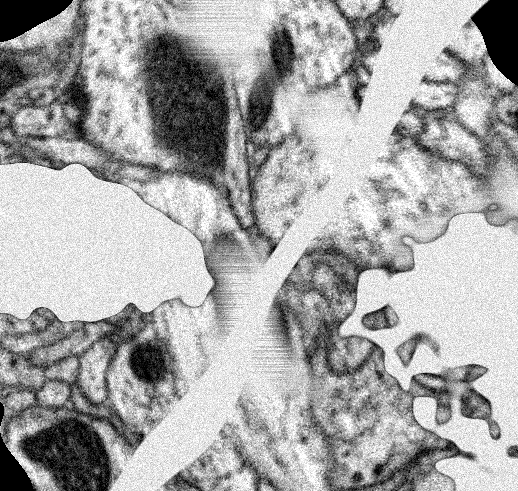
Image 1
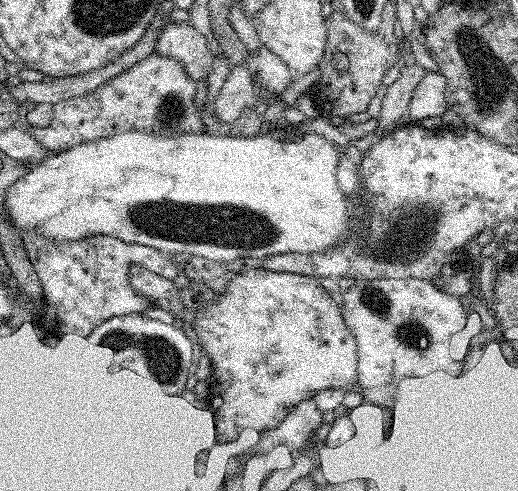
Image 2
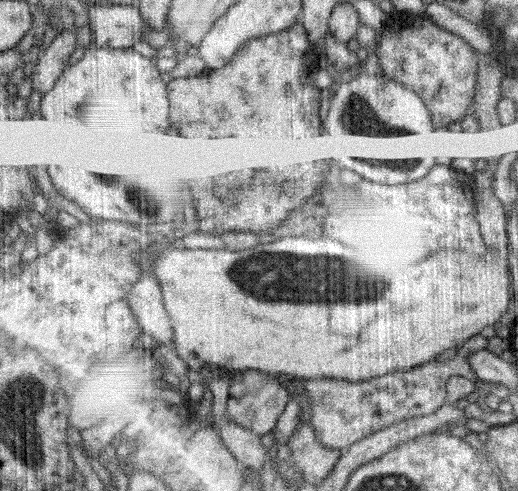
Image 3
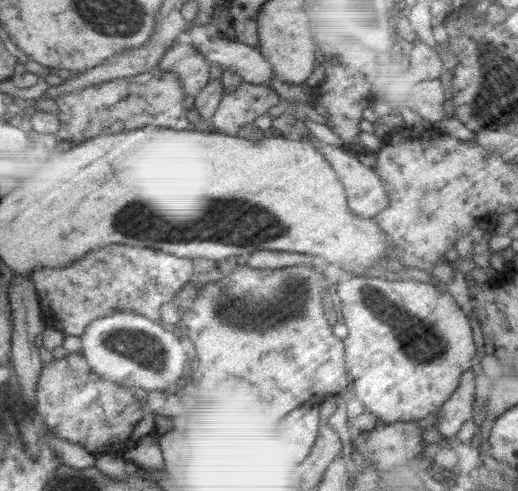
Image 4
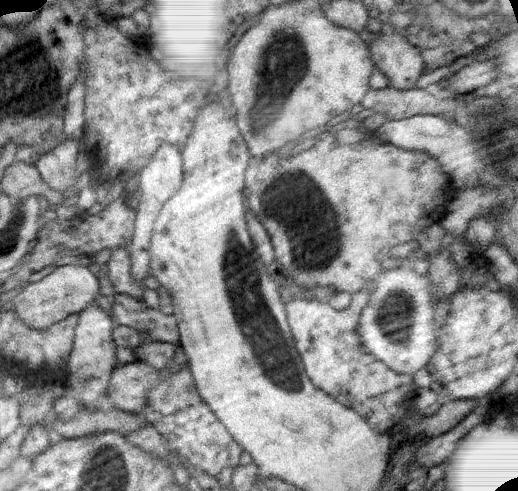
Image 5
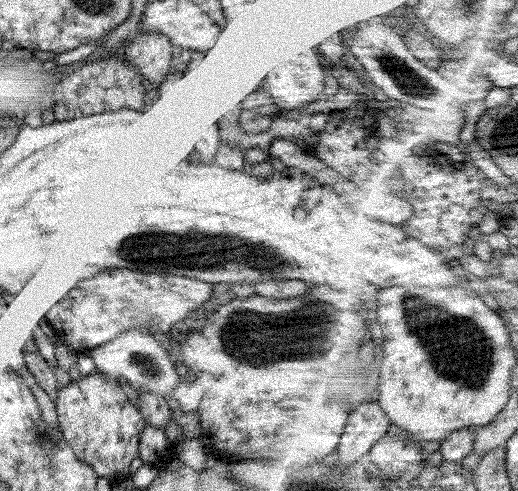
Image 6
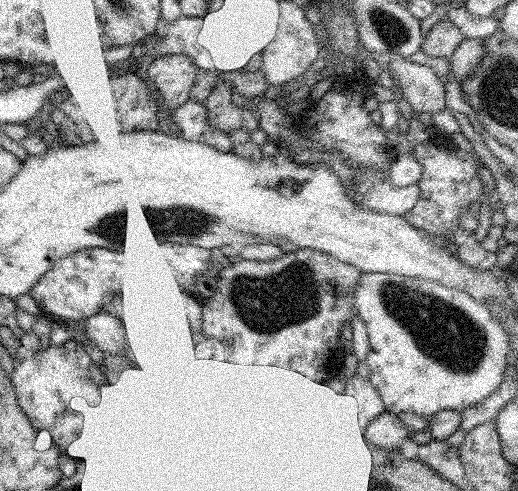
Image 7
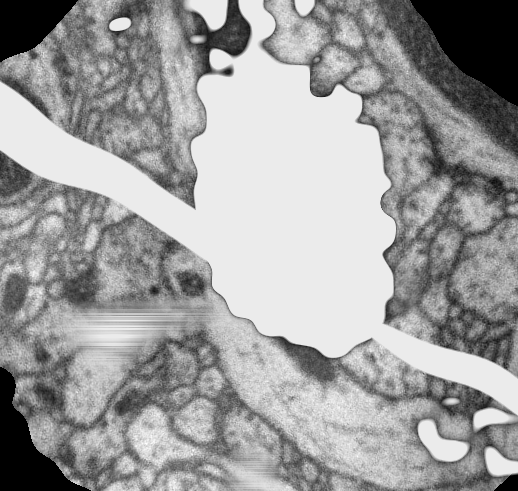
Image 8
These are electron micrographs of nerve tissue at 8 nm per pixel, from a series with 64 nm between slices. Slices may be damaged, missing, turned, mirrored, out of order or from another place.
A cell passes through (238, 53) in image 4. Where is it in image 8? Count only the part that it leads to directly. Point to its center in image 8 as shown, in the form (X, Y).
(148, 427)

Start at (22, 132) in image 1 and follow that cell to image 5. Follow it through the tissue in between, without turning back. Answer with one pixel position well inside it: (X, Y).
(58, 167)

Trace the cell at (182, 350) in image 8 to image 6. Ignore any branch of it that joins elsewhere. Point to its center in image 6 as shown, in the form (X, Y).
(228, 120)

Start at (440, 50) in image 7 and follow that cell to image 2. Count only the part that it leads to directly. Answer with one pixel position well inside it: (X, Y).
(399, 95)

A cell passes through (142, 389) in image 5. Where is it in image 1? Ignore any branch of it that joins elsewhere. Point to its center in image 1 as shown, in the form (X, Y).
(92, 377)

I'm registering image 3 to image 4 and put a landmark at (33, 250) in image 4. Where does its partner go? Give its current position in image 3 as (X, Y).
(478, 259)

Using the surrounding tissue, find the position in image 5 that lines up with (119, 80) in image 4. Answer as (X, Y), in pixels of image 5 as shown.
(167, 437)

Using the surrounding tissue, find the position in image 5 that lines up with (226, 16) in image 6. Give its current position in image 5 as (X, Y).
(68, 315)

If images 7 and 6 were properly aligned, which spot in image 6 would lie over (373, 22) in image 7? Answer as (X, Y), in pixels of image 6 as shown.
(389, 73)

